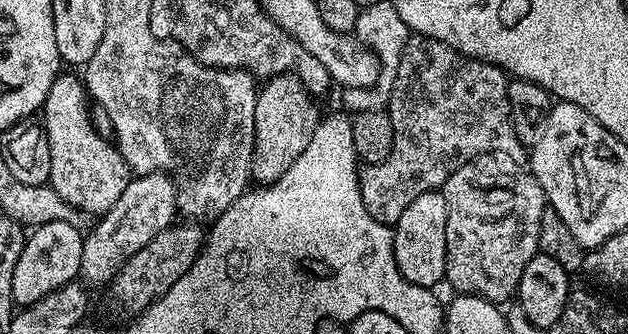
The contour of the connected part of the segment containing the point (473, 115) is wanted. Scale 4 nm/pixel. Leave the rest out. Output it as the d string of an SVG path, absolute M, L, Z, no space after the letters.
M413 34L402 49L397 77L386 110L394 125L394 149L381 163L369 163L360 171L362 205L376 222L395 225L414 197L427 191L438 191L462 165L480 155L499 153L520 161L526 149L514 133L508 100L509 76L500 67L481 59L471 59L437 39Z

